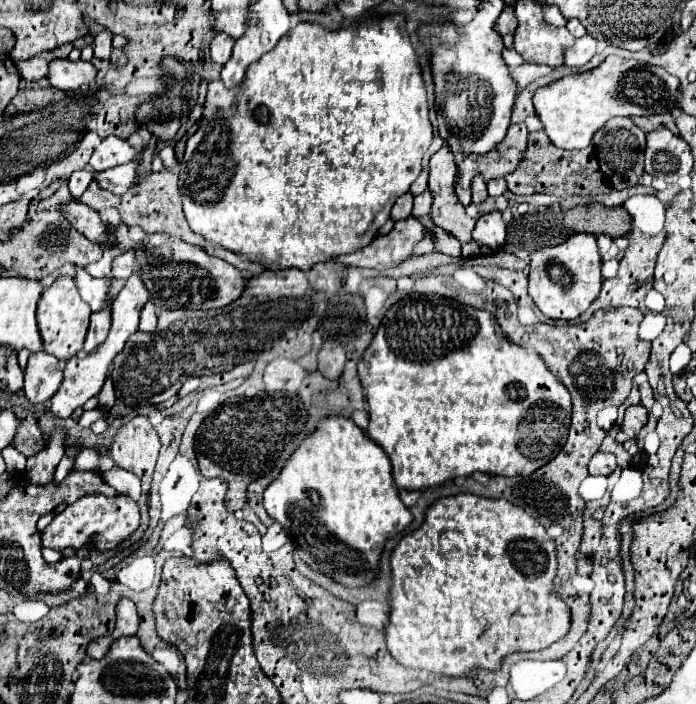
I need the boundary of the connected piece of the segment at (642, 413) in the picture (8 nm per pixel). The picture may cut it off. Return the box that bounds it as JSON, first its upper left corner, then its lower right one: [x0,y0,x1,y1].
[617,405,649,443]

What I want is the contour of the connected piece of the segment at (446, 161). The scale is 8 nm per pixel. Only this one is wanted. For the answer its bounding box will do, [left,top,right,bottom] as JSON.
[429,143,475,245]

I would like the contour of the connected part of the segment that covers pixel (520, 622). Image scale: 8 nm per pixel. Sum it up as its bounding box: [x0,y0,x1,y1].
[385,495,571,677]

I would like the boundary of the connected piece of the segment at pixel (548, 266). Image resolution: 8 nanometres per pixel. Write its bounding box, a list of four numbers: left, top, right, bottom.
[529,233,601,321]

